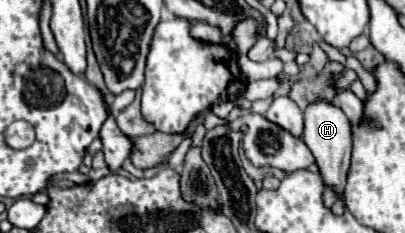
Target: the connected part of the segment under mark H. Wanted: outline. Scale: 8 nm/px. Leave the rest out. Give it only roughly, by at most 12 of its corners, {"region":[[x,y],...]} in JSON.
{"region":[[327,101],[305,111],[303,141],[325,189],[343,199],[351,129]]}

